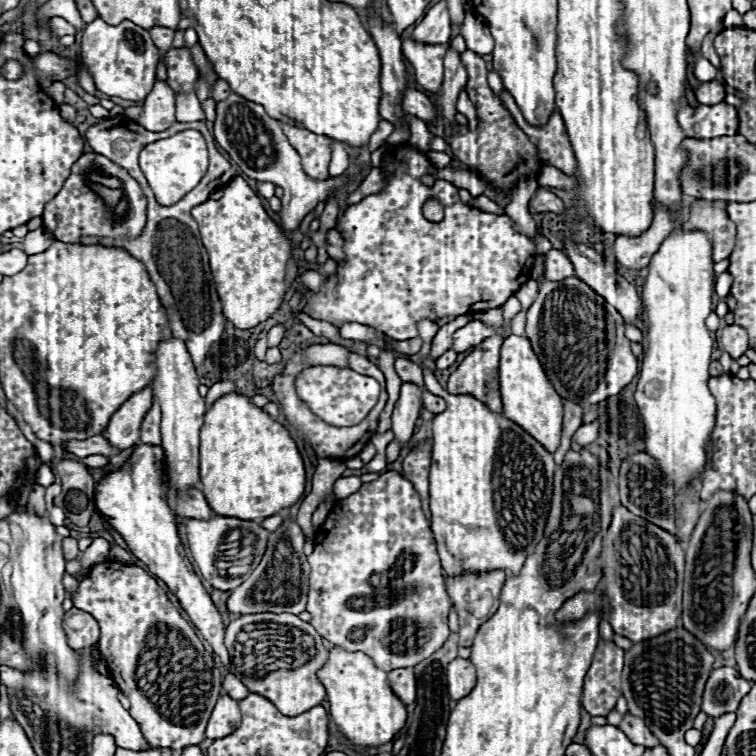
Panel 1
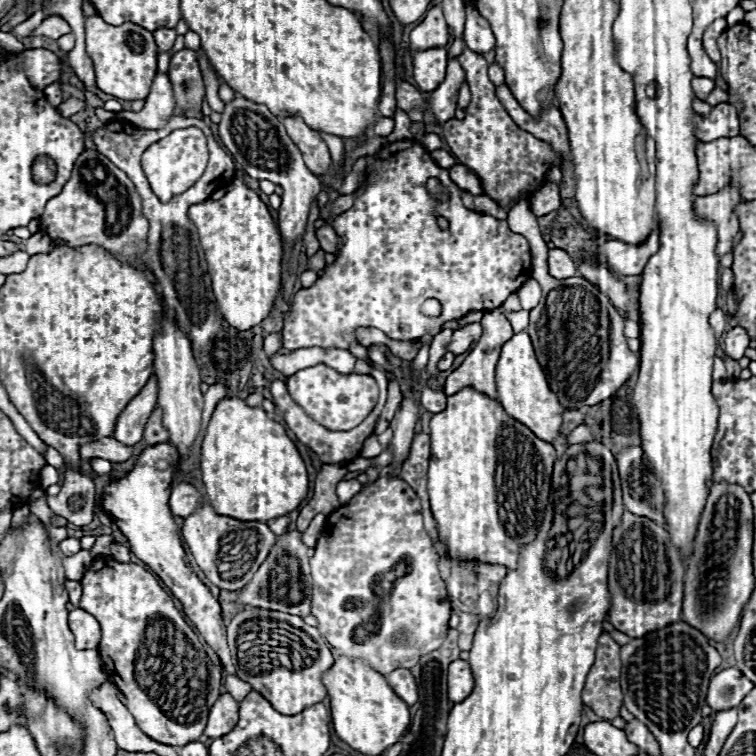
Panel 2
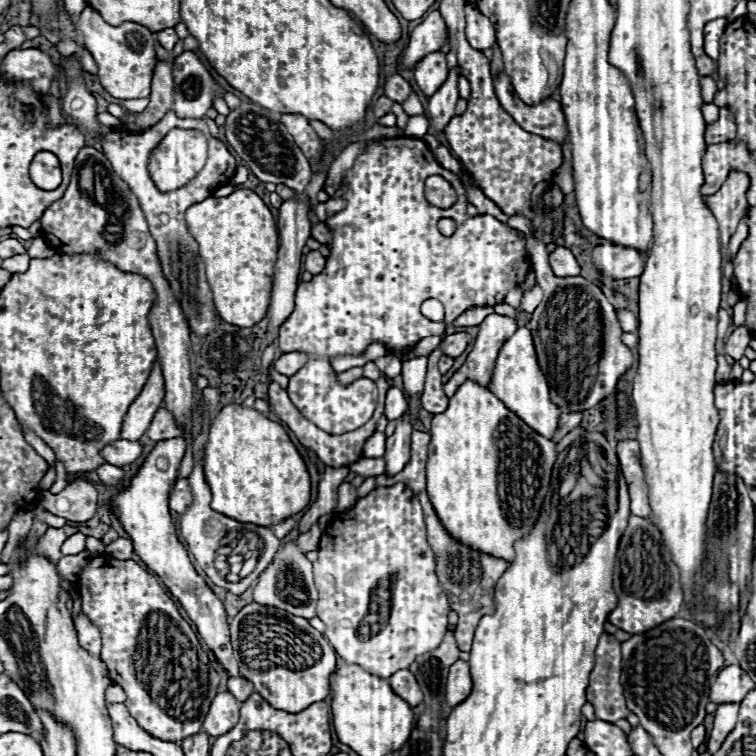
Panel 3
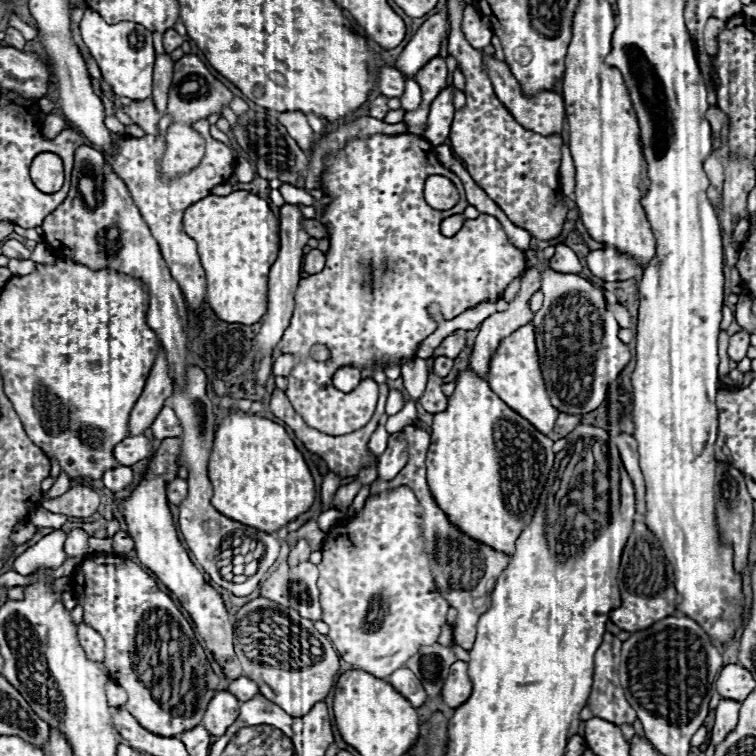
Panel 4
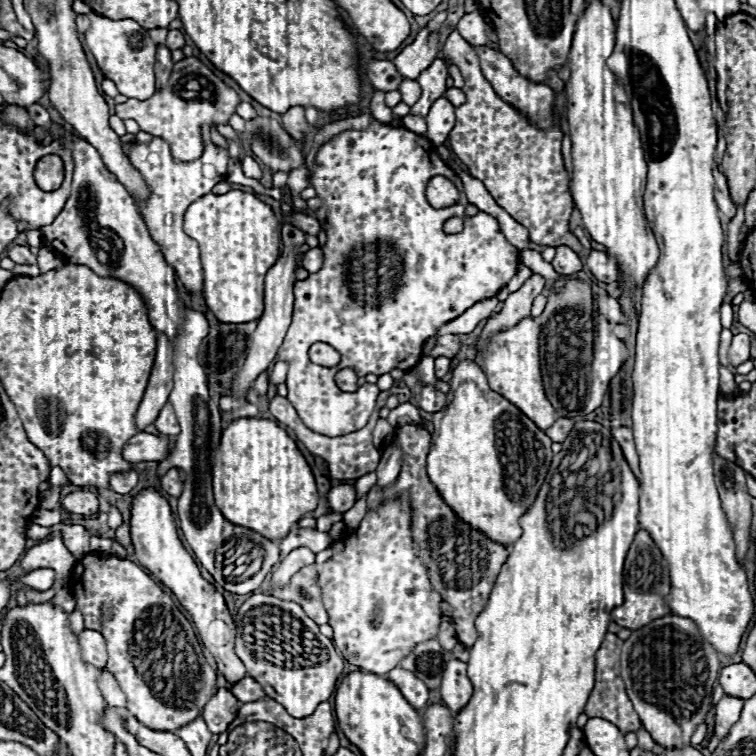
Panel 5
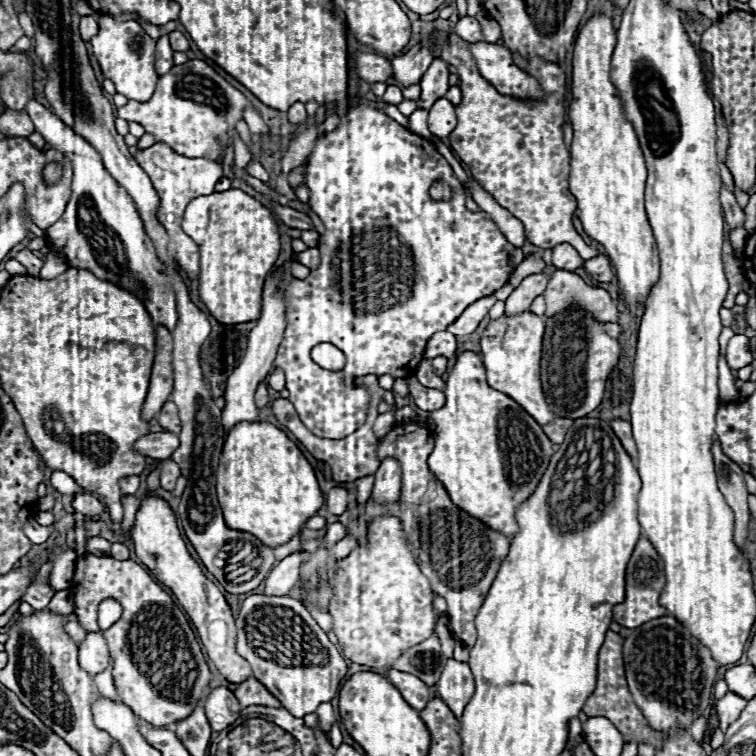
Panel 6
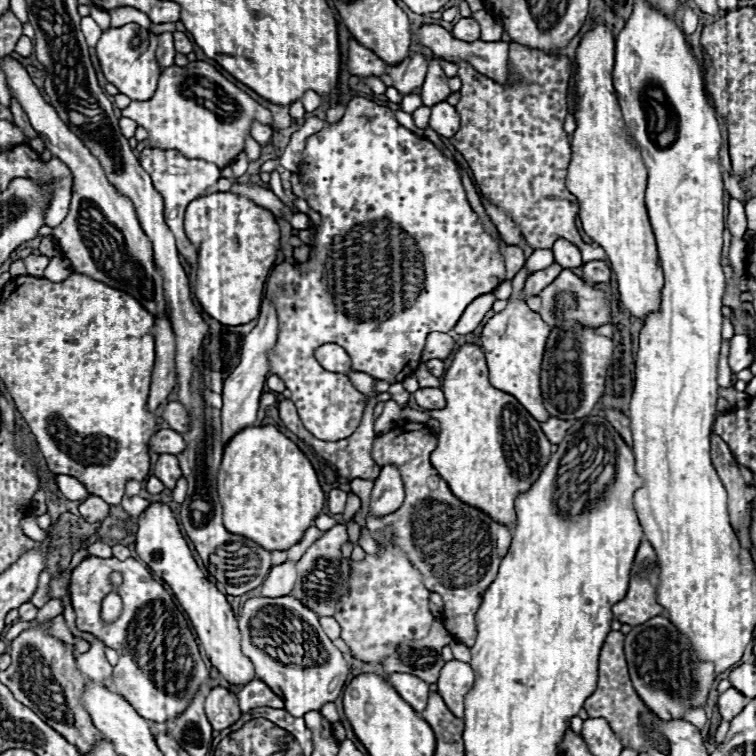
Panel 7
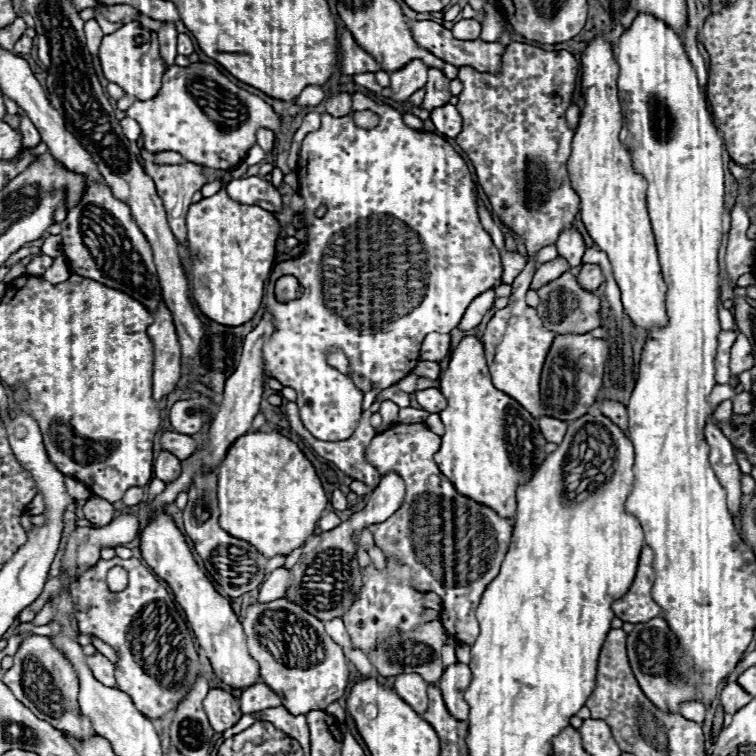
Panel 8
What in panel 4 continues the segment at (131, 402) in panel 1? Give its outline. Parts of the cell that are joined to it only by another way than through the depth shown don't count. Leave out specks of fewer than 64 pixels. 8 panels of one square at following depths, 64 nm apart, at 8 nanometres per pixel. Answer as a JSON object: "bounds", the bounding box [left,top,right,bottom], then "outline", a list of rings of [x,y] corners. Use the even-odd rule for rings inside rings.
{"bounds":[128,348,174,436],"outline":[[[160,348],[158,358],[152,366],[152,372],[146,380],[146,388],[130,412],[130,422],[128,422],[130,436],[142,434],[146,428],[152,426],[152,420],[158,416],[158,412],[162,410],[162,406],[164,406],[166,398],[172,394],[172,390],[174,390],[174,386],[172,386],[172,378],[170,378],[168,360],[164,356],[164,348]]]}

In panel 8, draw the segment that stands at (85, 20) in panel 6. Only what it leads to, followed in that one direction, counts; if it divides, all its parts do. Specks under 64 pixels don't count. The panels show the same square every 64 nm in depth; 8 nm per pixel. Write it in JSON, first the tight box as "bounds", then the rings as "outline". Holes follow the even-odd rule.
{"bounds":[84,20,102,50],"outline":[[[90,20],[84,24],[84,32],[86,32],[86,40],[88,40],[88,50],[98,50],[100,48],[100,40],[102,40],[102,30],[98,26],[96,20]]]}

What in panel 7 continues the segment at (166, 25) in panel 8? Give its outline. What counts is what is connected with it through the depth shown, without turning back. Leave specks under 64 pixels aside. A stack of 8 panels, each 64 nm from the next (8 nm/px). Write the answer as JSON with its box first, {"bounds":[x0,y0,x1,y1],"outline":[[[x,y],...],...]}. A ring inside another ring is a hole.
{"bounds":[156,32,176,68],"outline":[[[162,32],[162,34],[158,34],[158,38],[160,38],[160,44],[156,50],[156,58],[158,58],[160,68],[168,68],[174,64],[174,56],[176,56],[174,36],[172,36],[172,32]]]}

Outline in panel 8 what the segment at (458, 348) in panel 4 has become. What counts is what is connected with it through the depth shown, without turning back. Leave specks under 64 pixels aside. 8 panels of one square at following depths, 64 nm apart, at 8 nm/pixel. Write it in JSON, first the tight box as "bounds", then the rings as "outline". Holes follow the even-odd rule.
{"bounds":[420,332,450,362],"outline":[[[432,332],[424,338],[422,350],[420,350],[420,360],[430,360],[430,362],[440,362],[450,350],[450,336],[448,334],[438,334]]]}

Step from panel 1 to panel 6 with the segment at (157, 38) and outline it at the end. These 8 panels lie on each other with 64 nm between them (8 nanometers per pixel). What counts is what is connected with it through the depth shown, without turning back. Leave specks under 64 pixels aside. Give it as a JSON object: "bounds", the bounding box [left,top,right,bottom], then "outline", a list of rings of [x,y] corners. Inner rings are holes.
{"bounds":[168,30,190,52],"outline":[[[174,30],[174,32],[170,32],[168,36],[170,36],[170,46],[172,46],[176,52],[186,52],[186,50],[190,48],[190,44],[188,44],[188,40],[186,40],[186,36],[184,36],[182,32]]]}

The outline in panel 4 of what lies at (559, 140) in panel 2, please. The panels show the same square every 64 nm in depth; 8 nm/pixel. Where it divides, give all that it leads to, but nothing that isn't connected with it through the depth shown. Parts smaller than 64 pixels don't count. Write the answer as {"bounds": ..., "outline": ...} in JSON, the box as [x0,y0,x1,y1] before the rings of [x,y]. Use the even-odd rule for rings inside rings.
{"bounds":[484,54,564,134],"outline":[[[484,54],[484,64],[488,70],[488,76],[492,80],[496,96],[502,100],[502,104],[512,112],[512,116],[528,130],[538,134],[560,134],[562,132],[562,120],[564,120],[564,98],[552,90],[548,92],[536,92],[536,96],[524,96],[518,80],[512,76],[508,64],[504,60],[494,58],[492,54]]]}

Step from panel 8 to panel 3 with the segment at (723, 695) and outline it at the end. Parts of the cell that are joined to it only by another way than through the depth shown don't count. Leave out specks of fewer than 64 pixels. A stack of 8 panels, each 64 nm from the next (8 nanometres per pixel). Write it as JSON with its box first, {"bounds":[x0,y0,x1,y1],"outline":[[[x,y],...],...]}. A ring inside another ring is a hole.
{"bounds":[708,704,740,754],"outline":[[[720,704],[718,706],[714,728],[708,738],[708,752],[710,754],[714,754],[720,748],[720,744],[726,740],[728,732],[732,732],[732,728],[736,726],[738,708],[740,708],[740,704]]]}

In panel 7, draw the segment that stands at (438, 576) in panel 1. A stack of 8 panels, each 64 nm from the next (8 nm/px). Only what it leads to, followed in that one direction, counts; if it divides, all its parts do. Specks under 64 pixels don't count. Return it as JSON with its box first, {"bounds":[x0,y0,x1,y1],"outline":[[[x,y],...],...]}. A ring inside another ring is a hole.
{"bounds":[334,546,434,664],"outline":[[[380,546],[378,556],[366,556],[362,562],[352,562],[348,590],[348,596],[338,602],[334,618],[342,626],[342,640],[352,654],[368,664],[378,664],[392,652],[390,648],[424,638],[434,622],[428,608],[430,590],[424,588],[420,572],[396,546]]]}

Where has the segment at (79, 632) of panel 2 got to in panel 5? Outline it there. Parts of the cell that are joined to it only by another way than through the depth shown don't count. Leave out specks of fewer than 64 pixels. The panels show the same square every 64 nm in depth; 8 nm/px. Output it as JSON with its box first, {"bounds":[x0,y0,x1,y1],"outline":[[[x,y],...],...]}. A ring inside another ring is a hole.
{"bounds":[78,630,108,670],"outline":[[[84,630],[78,640],[80,640],[80,648],[82,648],[82,660],[102,670],[108,660],[106,642],[104,642],[102,634],[96,630]]]}

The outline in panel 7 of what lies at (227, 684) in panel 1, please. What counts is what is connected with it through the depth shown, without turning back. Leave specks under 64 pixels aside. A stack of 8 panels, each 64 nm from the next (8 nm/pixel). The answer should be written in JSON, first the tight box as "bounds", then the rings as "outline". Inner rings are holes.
{"bounds":[238,680,280,712],"outline":[[[252,680],[248,684],[244,684],[244,688],[238,692],[238,700],[240,700],[240,710],[242,712],[250,712],[254,708],[280,708],[280,698],[262,682],[262,680]]]}

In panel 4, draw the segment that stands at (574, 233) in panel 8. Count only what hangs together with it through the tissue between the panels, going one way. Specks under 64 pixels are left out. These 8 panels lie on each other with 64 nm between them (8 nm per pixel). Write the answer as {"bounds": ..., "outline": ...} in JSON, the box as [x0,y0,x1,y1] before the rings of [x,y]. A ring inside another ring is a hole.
{"bounds":[550,244,582,274],"outline":[[[564,244],[556,246],[556,254],[550,258],[550,268],[560,274],[580,274],[582,272],[582,264],[578,256]]]}

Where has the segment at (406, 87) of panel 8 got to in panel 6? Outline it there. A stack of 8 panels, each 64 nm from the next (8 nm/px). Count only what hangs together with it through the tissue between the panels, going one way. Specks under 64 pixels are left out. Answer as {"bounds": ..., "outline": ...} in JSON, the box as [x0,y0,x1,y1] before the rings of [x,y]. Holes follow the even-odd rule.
{"bounds":[392,36,434,88],"outline":[[[422,36],[422,42],[414,48],[410,48],[406,54],[396,56],[392,60],[392,70],[396,76],[396,86],[404,88],[408,84],[420,84],[420,76],[428,70],[430,62],[434,60],[430,42],[426,36]]]}

